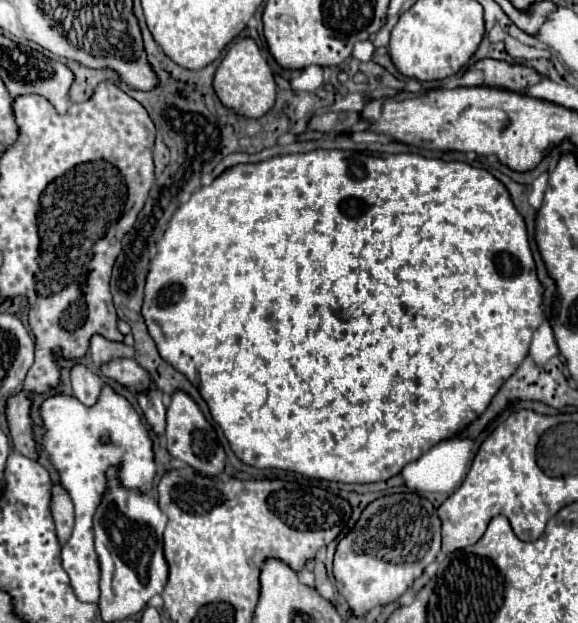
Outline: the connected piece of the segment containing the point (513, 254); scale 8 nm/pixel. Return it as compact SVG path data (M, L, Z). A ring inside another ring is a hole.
M316 149L310 153L292 153L292 155L282 155L282 157L272 157L262 163L246 163L246 165L234 165L222 175L218 175L208 187L202 187L196 191L188 203L180 205L180 209L174 213L170 219L170 225L164 233L164 237L158 241L158 253L150 263L150 271L146 277L146 295L144 295L144 307L142 315L146 319L150 337L156 341L156 347L160 355L182 375L188 377L188 381L200 391L202 399L206 399L210 413L214 421L222 427L232 451L236 457L252 467L266 469L266 467L276 467L284 471L296 471L312 479L324 479L324 481L340 481L340 483L376 483L382 479L390 479L398 475L408 463L418 459L422 453L426 453L432 445L440 443L442 439L450 439L450 435L456 435L464 427L468 427L474 419L478 419L486 407L490 405L492 397L498 393L502 383L518 369L518 365L524 361L528 355L530 339L532 339L532 327L540 327L544 321L542 313L542 297L544 297L544 287L538 281L536 275L536 263L530 251L528 243L528 233L526 233L526 223L524 217L516 211L508 189L486 169L472 167L462 161L442 161L442 159L426 159L422 155L414 153L398 153L398 155L388 155L378 157L378 155L364 155L364 151L326 151L326 149Z

